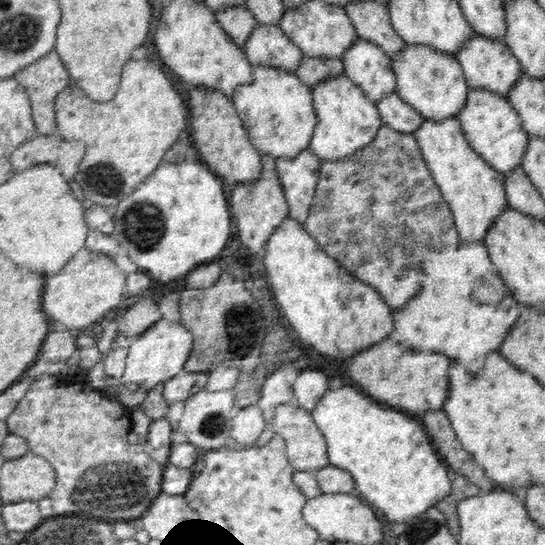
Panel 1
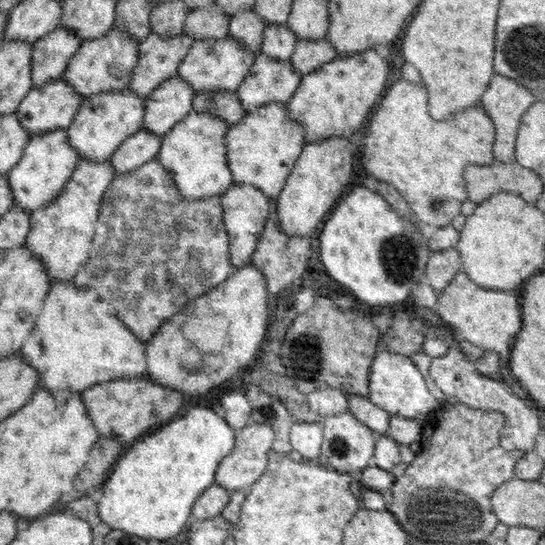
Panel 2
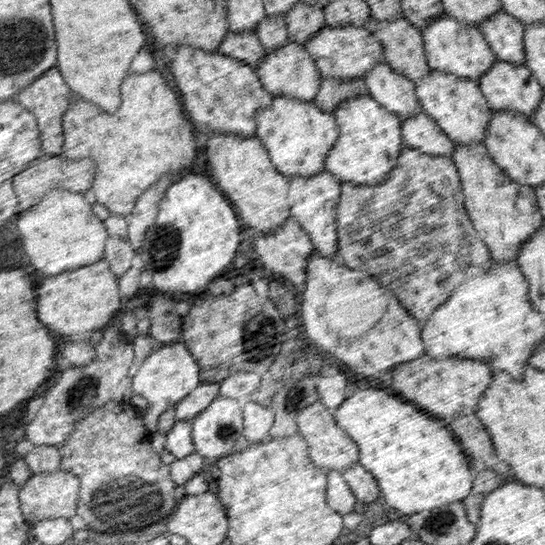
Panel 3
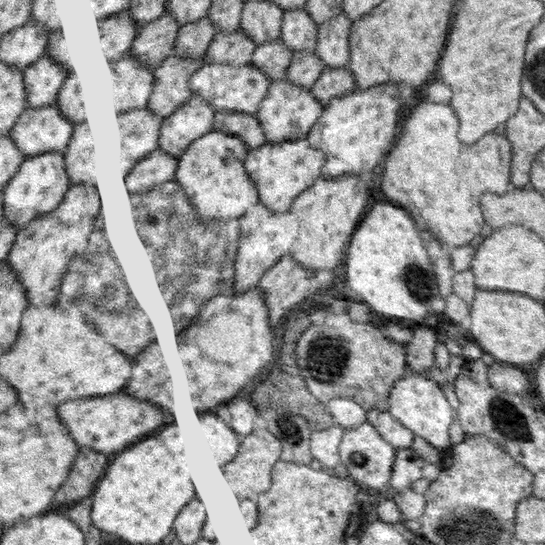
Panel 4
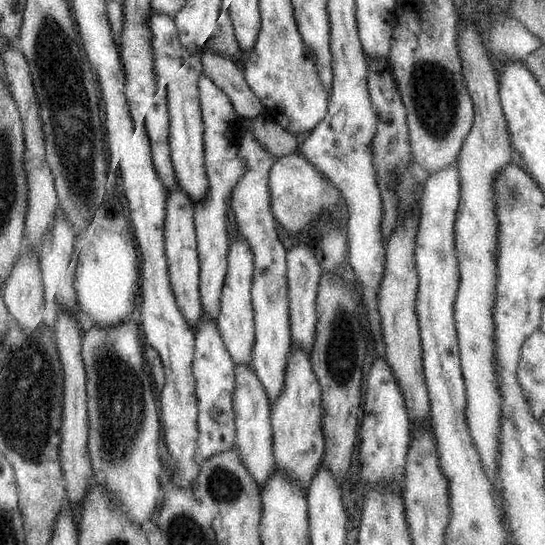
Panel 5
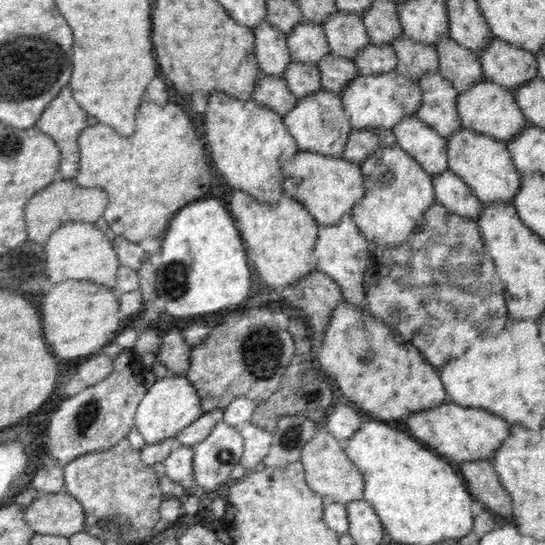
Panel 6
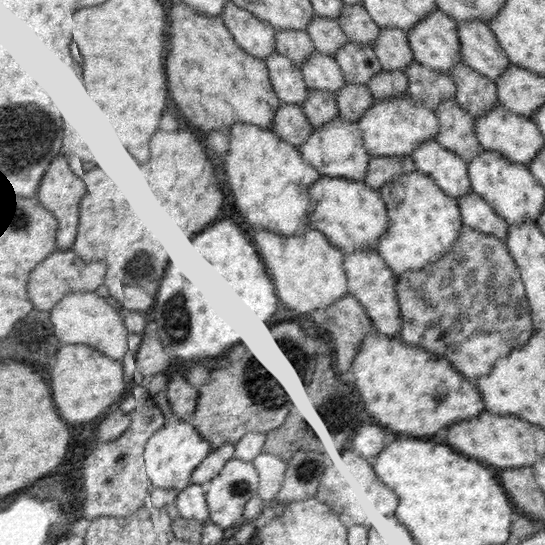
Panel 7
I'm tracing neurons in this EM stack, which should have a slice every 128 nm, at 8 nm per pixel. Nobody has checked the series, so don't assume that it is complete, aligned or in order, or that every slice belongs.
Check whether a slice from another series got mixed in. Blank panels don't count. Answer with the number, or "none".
5

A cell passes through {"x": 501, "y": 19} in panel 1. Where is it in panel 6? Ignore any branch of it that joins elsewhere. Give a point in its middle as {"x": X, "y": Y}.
{"x": 537, "y": 99}

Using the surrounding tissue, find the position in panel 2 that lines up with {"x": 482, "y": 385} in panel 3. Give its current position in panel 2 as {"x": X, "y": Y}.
{"x": 84, "y": 419}

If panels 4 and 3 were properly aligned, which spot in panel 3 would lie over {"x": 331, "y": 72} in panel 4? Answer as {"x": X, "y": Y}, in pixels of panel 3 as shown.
{"x": 254, "y": 48}

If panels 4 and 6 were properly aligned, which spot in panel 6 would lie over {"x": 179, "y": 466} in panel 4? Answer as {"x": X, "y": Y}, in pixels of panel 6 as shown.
{"x": 377, "y": 462}

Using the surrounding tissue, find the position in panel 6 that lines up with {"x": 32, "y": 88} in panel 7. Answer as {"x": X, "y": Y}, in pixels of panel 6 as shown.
{"x": 45, "y": 23}

